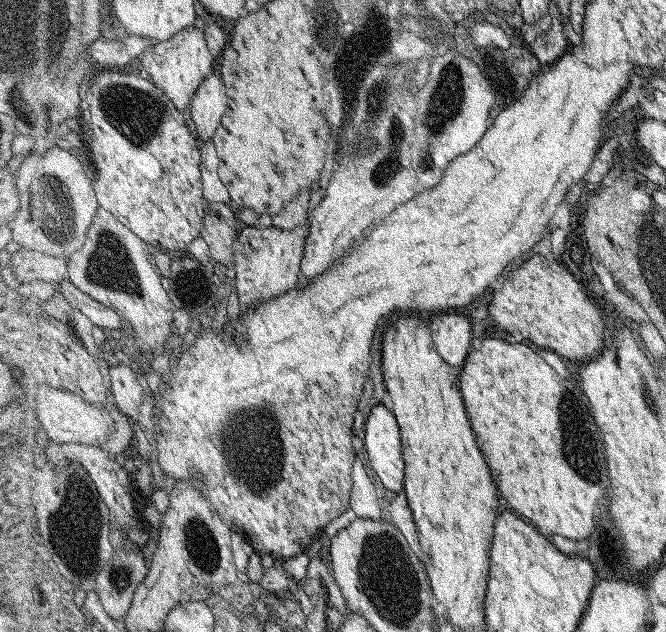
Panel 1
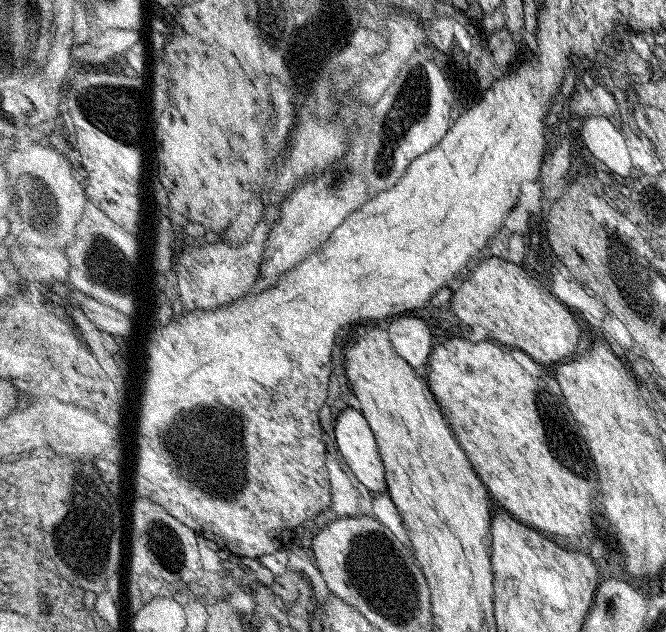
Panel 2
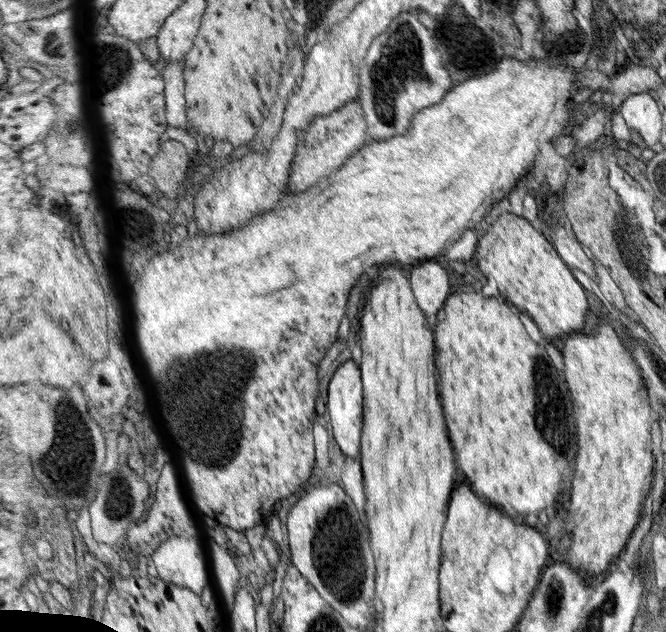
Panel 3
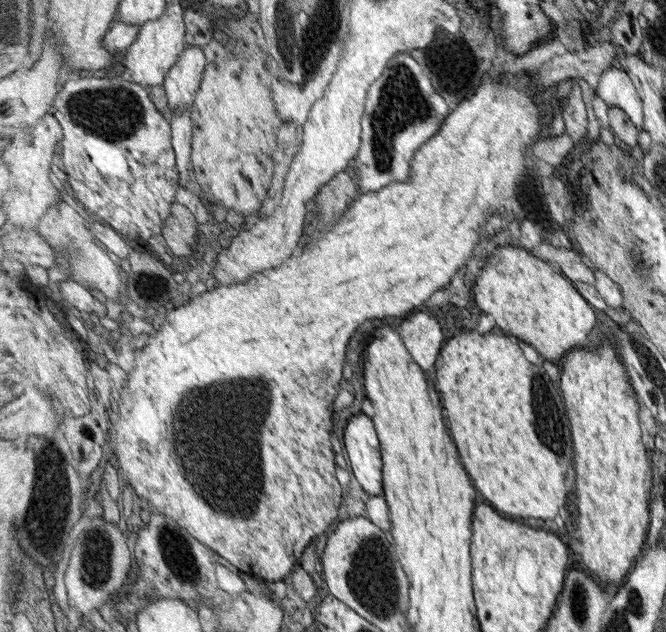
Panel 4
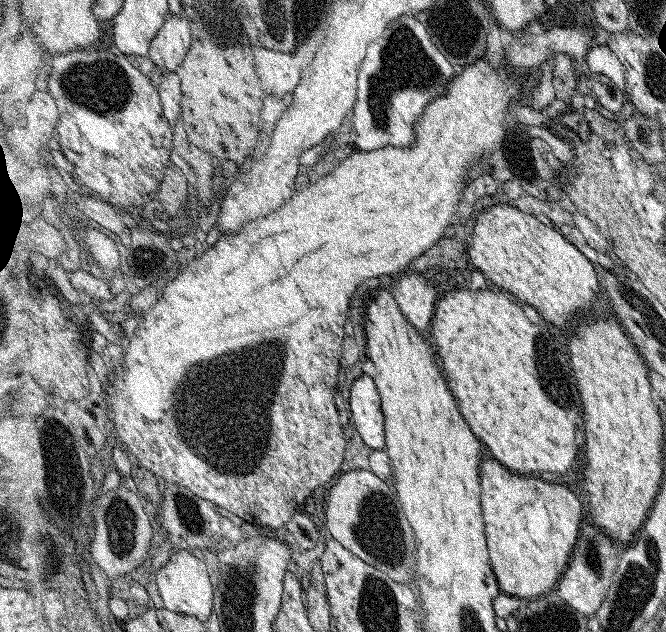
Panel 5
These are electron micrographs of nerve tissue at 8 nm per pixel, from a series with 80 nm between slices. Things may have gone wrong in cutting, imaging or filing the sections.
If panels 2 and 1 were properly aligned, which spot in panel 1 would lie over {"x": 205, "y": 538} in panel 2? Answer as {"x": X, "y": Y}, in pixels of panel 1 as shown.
{"x": 235, "y": 537}

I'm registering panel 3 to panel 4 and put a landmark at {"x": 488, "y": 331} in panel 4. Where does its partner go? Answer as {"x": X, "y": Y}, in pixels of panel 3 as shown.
{"x": 486, "y": 290}

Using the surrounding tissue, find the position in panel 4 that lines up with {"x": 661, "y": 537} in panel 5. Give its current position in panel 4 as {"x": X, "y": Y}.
{"x": 641, "y": 586}

